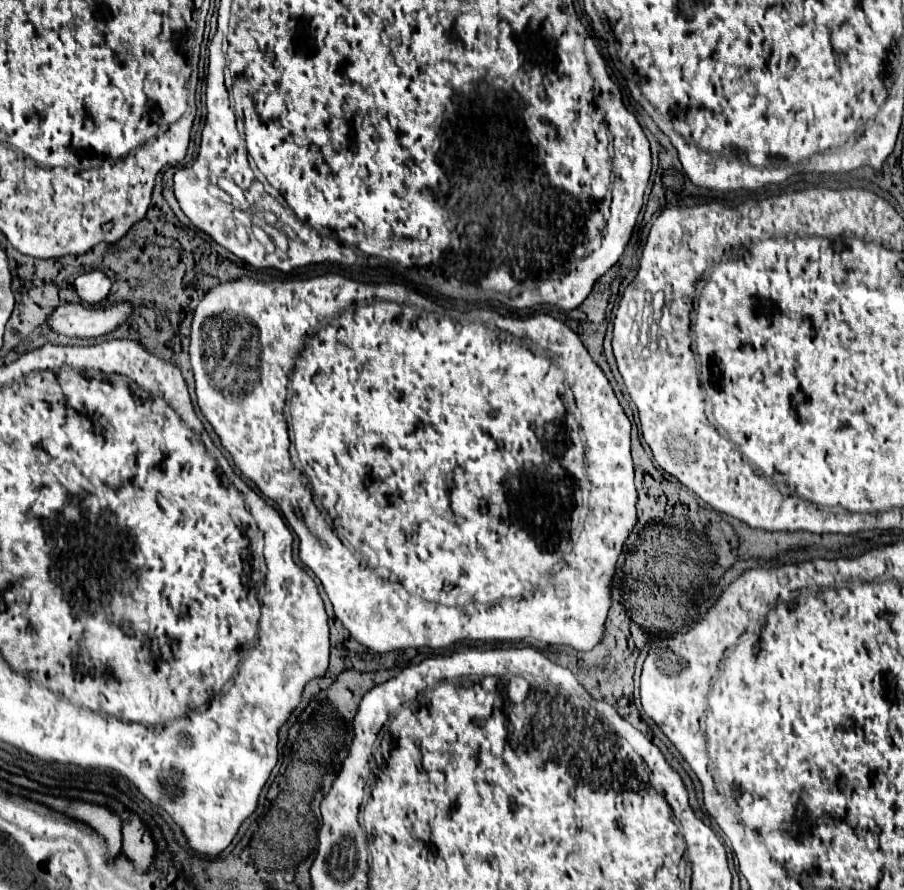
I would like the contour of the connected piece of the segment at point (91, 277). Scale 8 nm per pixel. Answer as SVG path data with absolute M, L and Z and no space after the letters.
M94 270L94 272L78 276L74 286L76 286L76 292L78 292L82 302L96 304L96 302L100 302L100 300L104 300L108 296L112 282L104 272Z

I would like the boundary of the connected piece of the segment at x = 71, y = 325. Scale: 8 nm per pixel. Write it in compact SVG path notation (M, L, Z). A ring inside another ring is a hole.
M128 300L108 304L104 308L86 308L80 302L70 302L58 306L50 316L50 326L58 334L92 338L100 334L114 332L120 328L134 312L134 306Z

